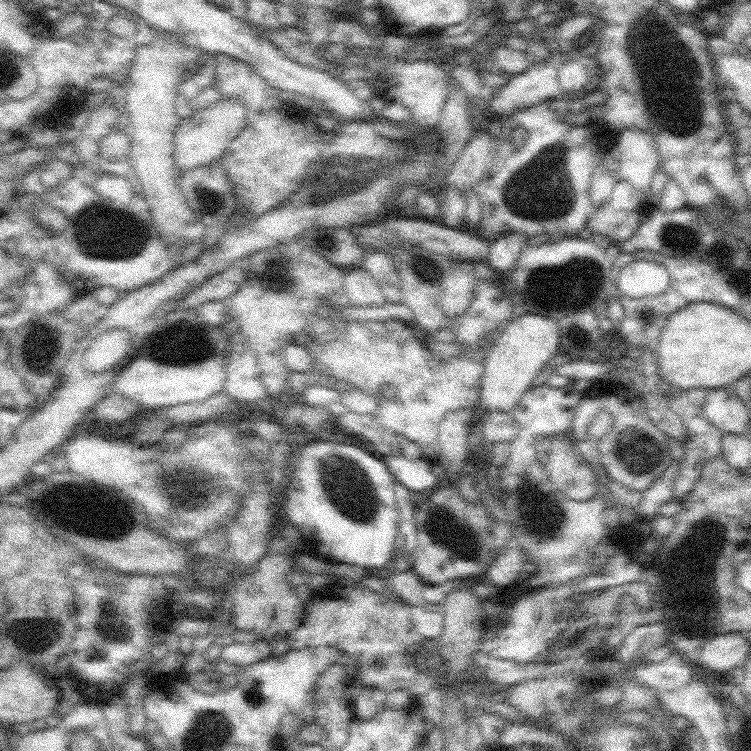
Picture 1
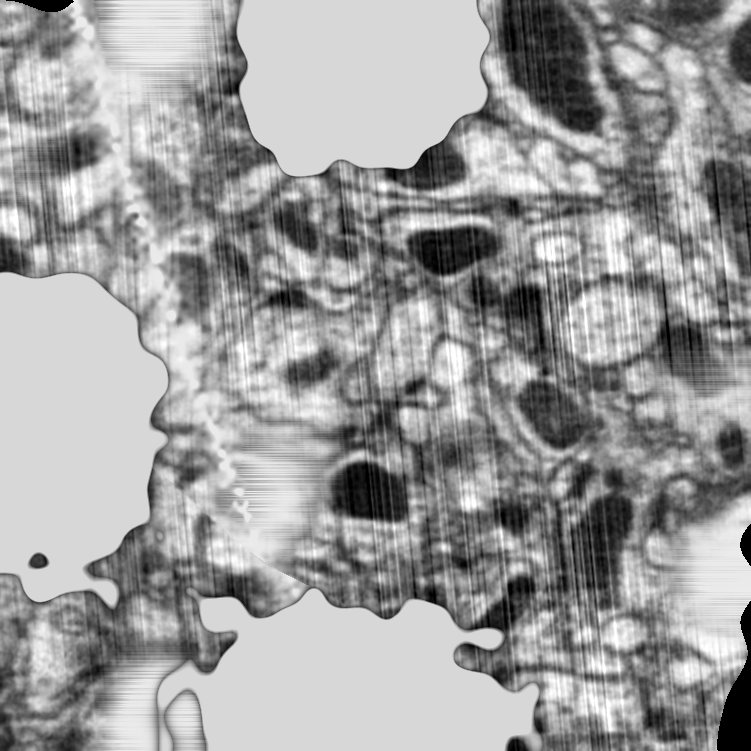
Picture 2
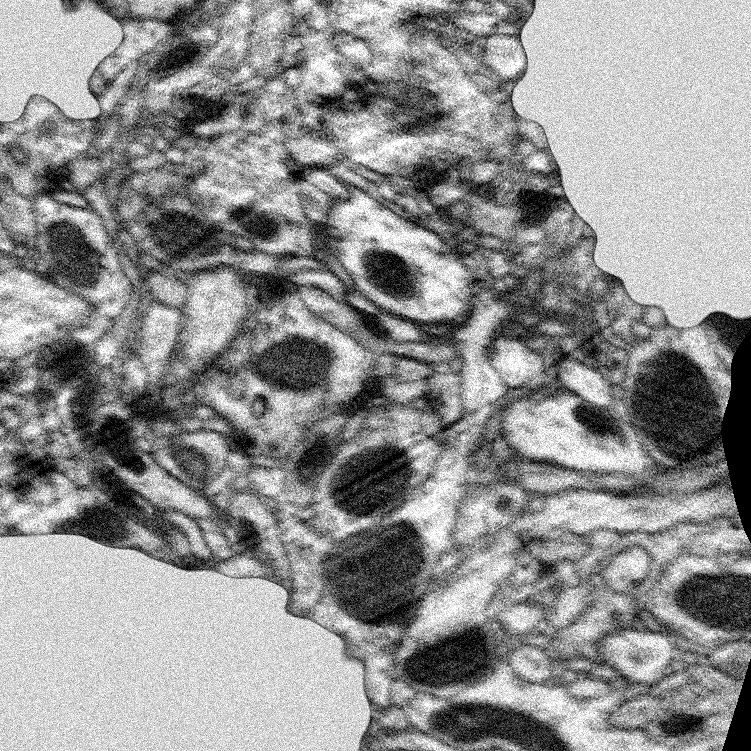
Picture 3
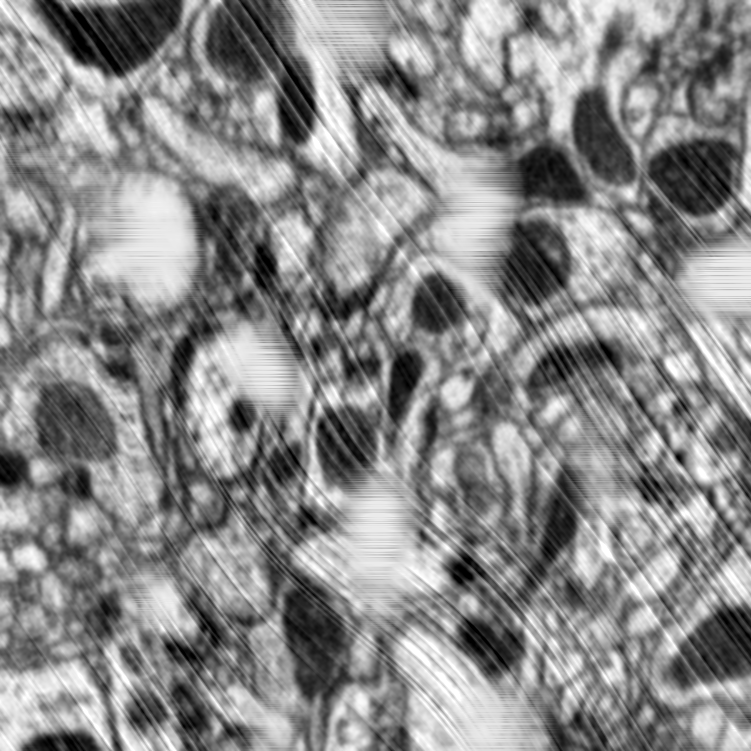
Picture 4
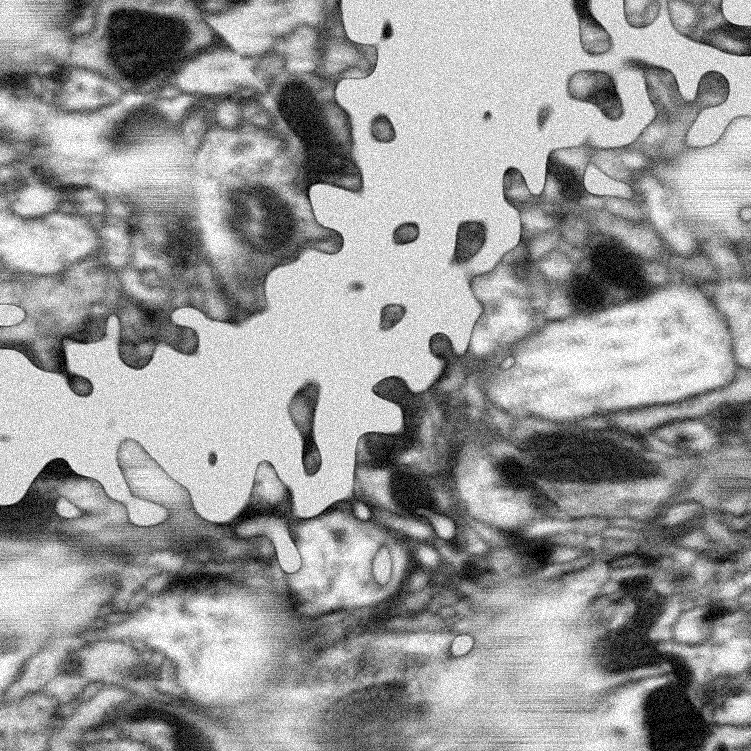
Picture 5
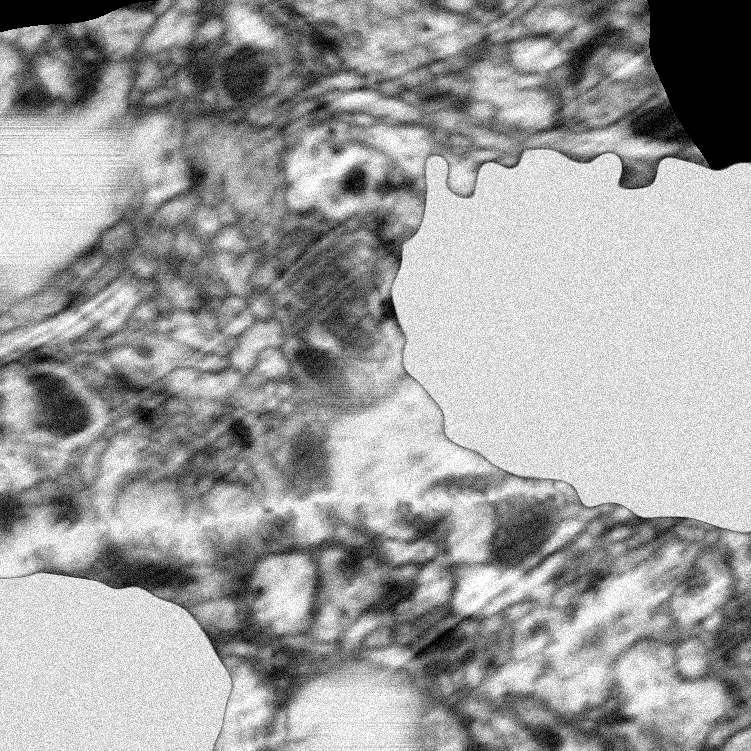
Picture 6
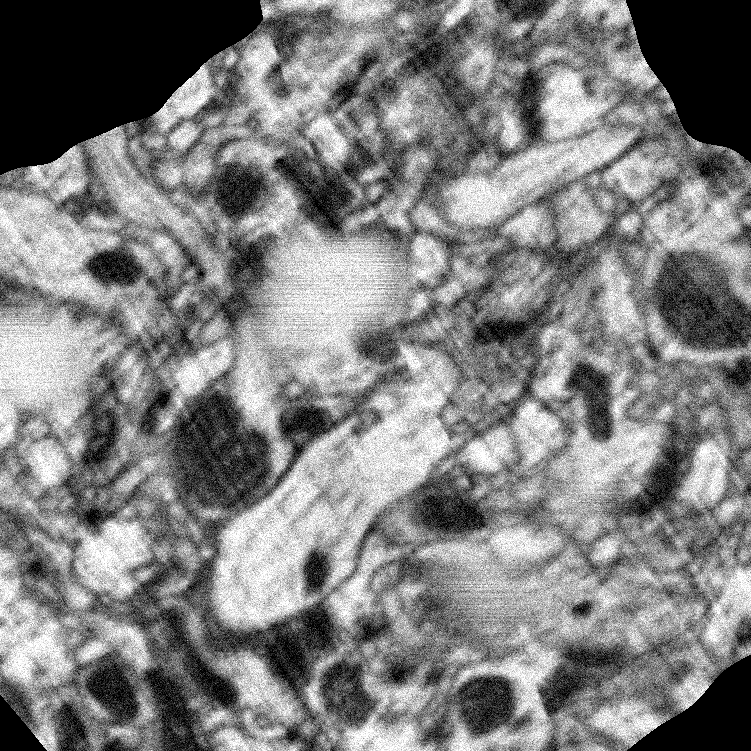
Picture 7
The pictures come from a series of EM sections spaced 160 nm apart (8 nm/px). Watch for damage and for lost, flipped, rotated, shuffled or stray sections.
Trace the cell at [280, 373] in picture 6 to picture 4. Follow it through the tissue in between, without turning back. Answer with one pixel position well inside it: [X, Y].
[455, 393]

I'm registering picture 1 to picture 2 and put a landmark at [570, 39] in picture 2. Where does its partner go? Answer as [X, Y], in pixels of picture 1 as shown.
[678, 41]

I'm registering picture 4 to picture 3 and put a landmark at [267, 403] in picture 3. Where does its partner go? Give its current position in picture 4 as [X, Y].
[387, 453]

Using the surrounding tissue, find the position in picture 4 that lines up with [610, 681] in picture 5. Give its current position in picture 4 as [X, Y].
[109, 687]

